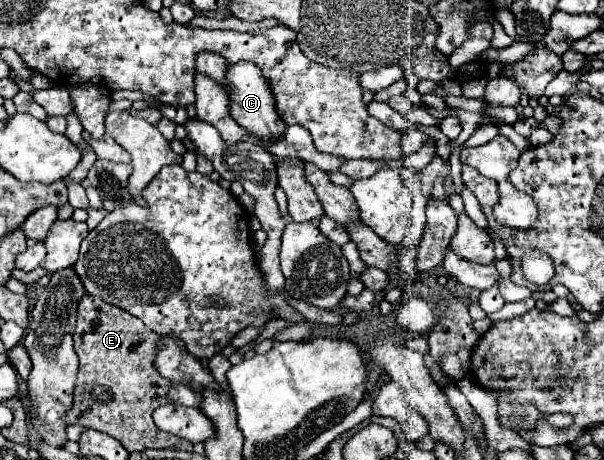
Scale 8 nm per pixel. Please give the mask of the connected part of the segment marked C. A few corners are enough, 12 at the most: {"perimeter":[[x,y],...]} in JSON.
{"perimeter":[[225,64],[239,126],[275,138],[285,122],[257,64]]}

